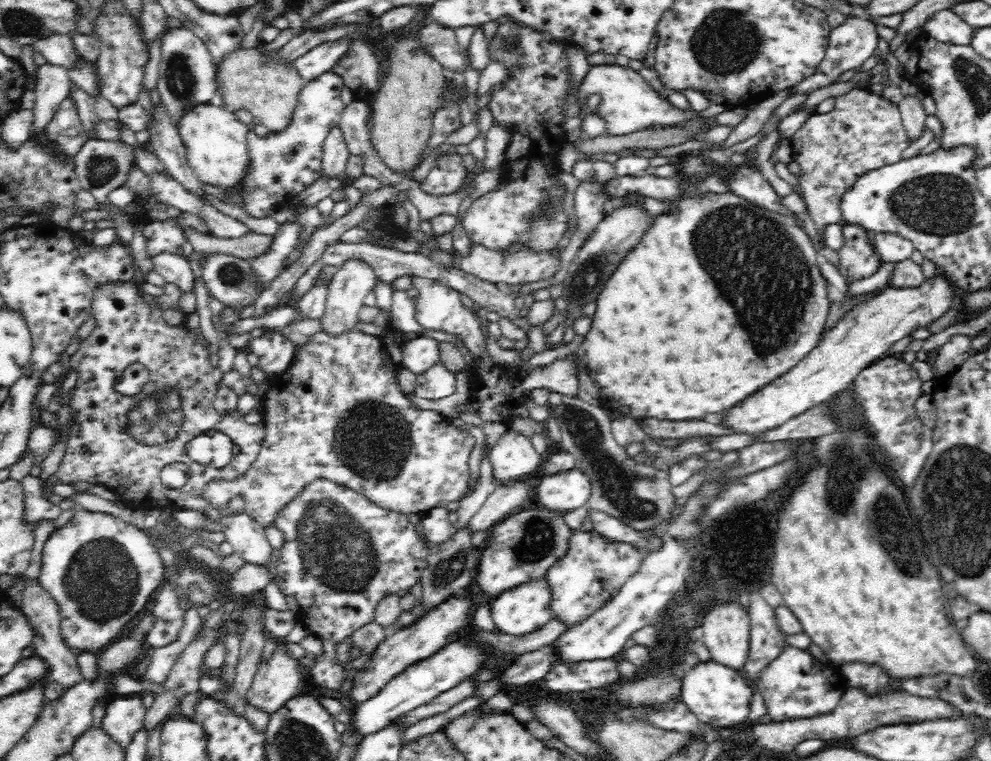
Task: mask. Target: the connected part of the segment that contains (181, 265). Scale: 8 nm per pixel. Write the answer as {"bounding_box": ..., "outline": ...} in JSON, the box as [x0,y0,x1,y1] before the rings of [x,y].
{"bounding_box":[149,252,195,292],"outline":[[[158,252],[158,254],[150,254],[149,257],[154,264],[154,271],[163,276],[168,284],[176,284],[181,292],[193,291],[195,276],[189,261],[183,255]]]}

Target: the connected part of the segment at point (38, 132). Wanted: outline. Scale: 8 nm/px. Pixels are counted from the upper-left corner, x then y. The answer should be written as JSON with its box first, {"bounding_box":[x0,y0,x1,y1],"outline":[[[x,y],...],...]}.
{"bounding_box":[32,62,74,136],"outline":[[[47,62],[39,66],[37,75],[32,133],[34,136],[42,136],[45,126],[60,109],[59,105],[69,96],[74,85],[71,82],[69,70],[59,64]]]}

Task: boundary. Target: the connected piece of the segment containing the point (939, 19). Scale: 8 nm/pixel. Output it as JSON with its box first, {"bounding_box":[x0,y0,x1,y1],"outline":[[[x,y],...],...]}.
{"bounding_box":[924,9,975,46],"outline":[[[952,9],[939,10],[924,23],[924,35],[944,44],[968,46],[975,30],[970,23],[964,22]]]}

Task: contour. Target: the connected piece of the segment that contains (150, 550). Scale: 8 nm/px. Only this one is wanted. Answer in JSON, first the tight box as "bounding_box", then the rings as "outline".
{"bounding_box":[38,508,164,653],"outline":[[[76,508],[72,519],[52,531],[45,542],[42,569],[38,577],[40,585],[58,603],[61,617],[59,628],[64,643],[75,651],[97,653],[121,636],[130,622],[149,607],[153,595],[164,583],[162,550],[147,530],[139,529],[113,514]]]}

